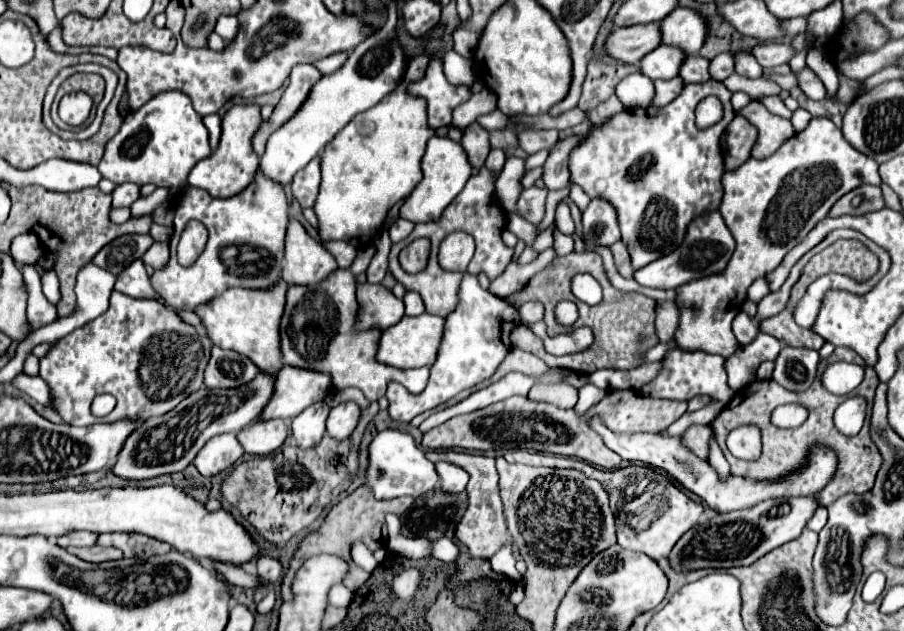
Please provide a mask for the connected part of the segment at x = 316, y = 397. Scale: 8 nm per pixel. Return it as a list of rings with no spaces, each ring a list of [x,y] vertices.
[[[284,365],[276,377],[276,393],[266,405],[262,419],[292,419],[308,405],[322,401],[330,393],[330,375]]]

